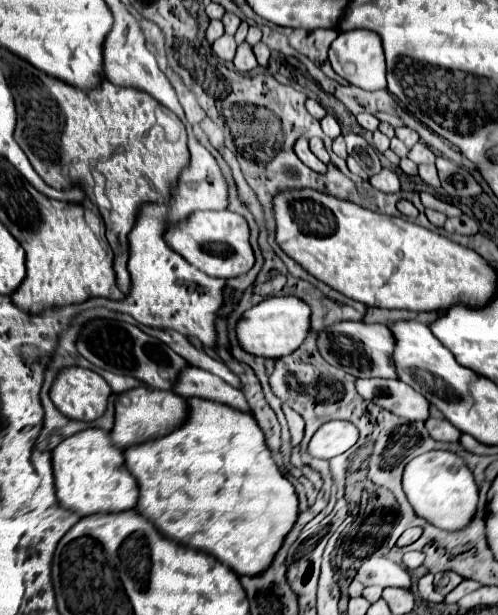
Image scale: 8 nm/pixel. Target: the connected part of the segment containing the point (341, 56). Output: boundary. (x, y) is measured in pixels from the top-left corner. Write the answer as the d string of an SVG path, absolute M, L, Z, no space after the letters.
M367 29L341 31L329 49L329 61L331 61L337 75L341 75L345 81L349 81L351 85L355 85L359 89L377 91L377 89L387 87L383 45L381 45L381 37L375 31L367 31Z

